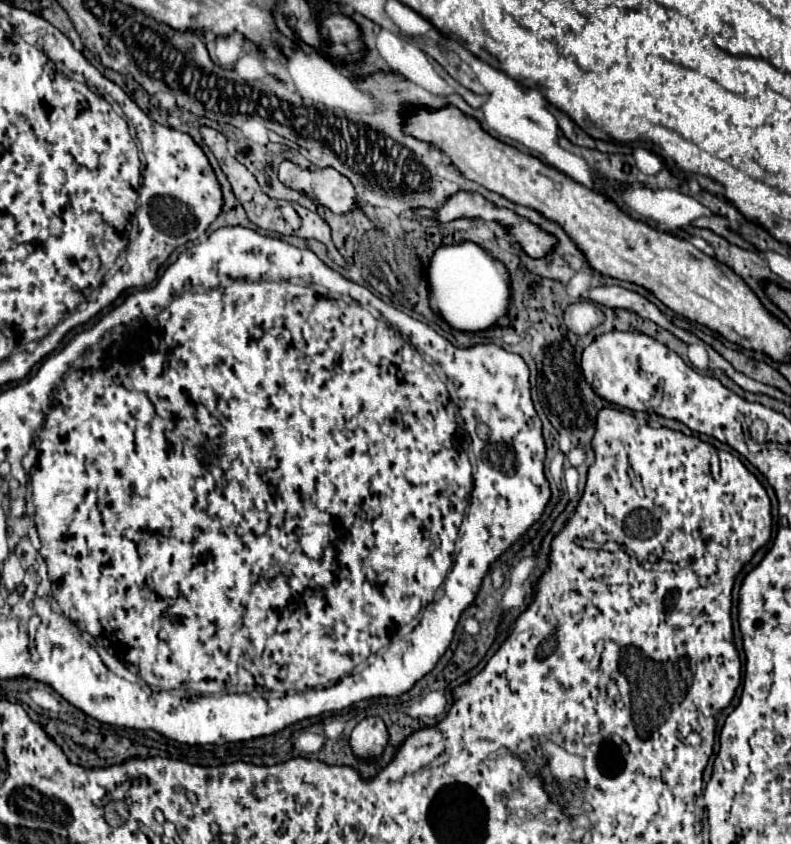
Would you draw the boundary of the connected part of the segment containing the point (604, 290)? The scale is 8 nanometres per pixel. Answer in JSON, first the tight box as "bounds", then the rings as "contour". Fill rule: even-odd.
{"bounds":[585,287,699,345],"contour":[[[593,287],[593,289],[587,291],[585,297],[589,301],[593,301],[593,303],[599,303],[599,305],[605,305],[605,307],[611,307],[611,309],[627,309],[627,311],[633,311],[639,317],[649,319],[649,321],[657,323],[659,327],[671,331],[675,337],[679,337],[687,345],[699,343],[699,339],[693,333],[687,333],[687,331],[675,327],[671,321],[667,321],[667,317],[651,301],[647,301],[645,297],[641,297],[639,293],[627,291],[623,287]]]}

